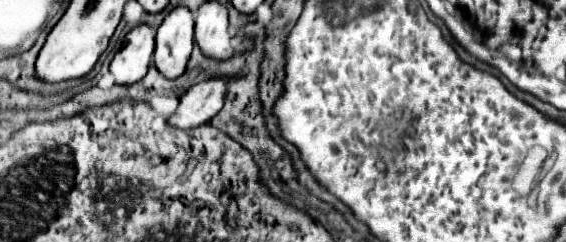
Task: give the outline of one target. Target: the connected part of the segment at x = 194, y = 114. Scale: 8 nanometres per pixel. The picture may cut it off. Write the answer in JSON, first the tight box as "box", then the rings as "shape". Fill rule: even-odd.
{"box":[169,76,229,128],"shape":[[[215,76],[201,84],[191,86],[179,100],[179,108],[169,118],[169,124],[177,128],[195,128],[209,122],[225,104],[225,92],[229,86],[227,76]]]}

